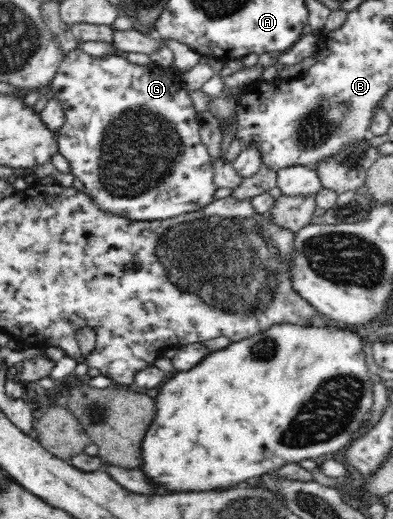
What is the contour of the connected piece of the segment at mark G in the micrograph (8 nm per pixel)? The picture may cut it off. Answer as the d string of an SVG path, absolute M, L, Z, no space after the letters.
M80 47L65 54L47 90L65 117L56 137L57 151L70 163L76 184L100 211L130 221L169 220L214 201L214 161L200 142L199 113L181 86L181 73L170 67L132 64L125 55L92 57Z

